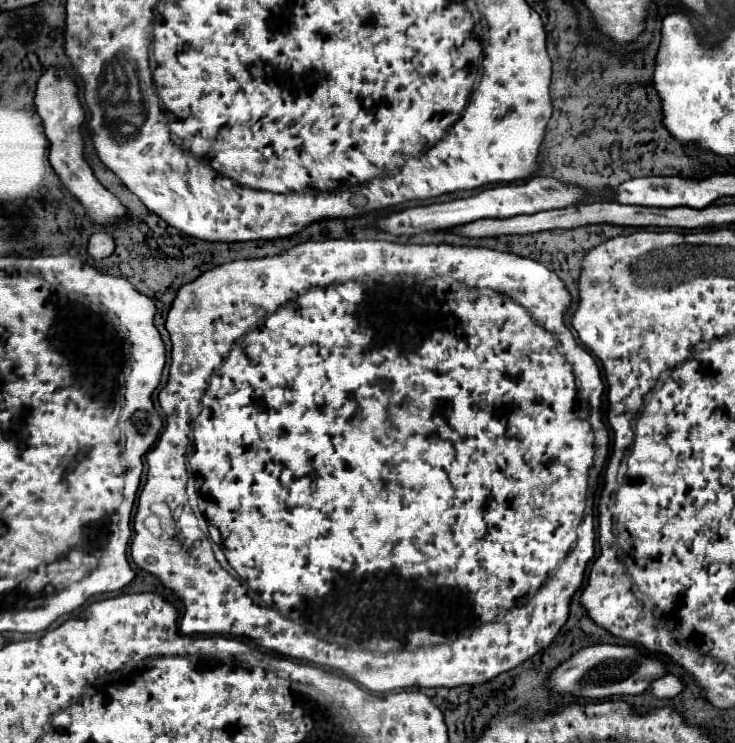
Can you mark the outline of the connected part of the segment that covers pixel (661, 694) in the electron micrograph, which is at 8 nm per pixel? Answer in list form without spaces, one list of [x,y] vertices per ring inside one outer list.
[[[666,674],[666,676],[658,678],[658,680],[654,680],[654,682],[650,684],[648,692],[650,692],[652,696],[656,696],[656,698],[672,698],[672,696],[676,696],[678,692],[682,692],[682,688],[684,688],[684,686],[682,686],[680,678],[672,676],[672,674]]]

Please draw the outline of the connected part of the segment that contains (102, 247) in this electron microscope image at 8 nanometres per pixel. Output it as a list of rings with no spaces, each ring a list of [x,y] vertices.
[[[98,232],[90,238],[88,244],[88,254],[92,260],[102,260],[108,258],[114,252],[114,238],[108,232]]]

